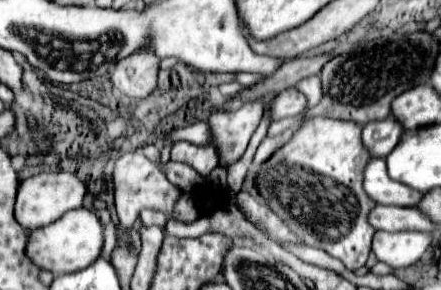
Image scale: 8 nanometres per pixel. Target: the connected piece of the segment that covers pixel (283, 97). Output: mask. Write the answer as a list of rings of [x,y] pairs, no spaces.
[[[286,89],[272,101],[272,121],[282,117],[298,117],[306,109],[306,97],[300,91]]]

